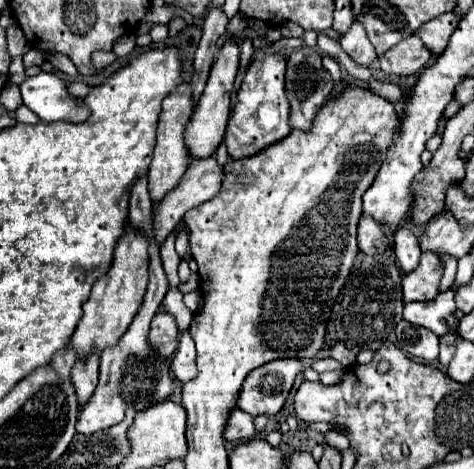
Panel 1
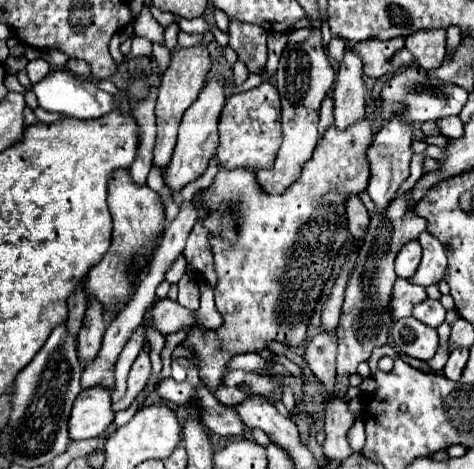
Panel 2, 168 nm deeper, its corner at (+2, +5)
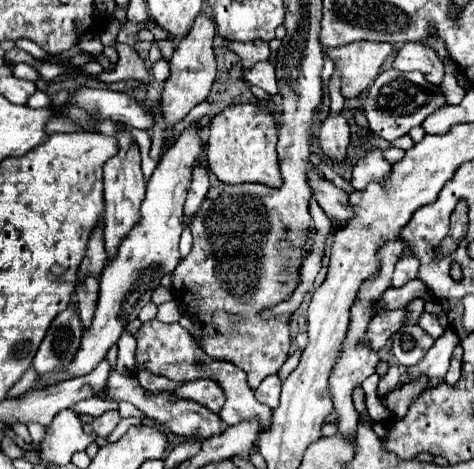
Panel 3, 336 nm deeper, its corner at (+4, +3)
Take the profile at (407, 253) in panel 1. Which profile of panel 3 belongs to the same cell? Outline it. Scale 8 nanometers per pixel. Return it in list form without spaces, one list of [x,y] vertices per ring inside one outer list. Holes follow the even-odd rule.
[[[414,255],[400,257],[400,261],[396,263],[396,269],[394,269],[394,275],[392,275],[392,287],[404,285],[406,281],[414,279],[418,275],[418,267],[420,267],[420,261]]]

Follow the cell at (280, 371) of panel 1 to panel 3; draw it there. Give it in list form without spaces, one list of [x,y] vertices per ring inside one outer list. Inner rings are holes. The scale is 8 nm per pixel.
[[[198,379],[198,381],[184,383],[182,387],[176,389],[176,397],[192,399],[200,405],[206,405],[214,413],[220,413],[222,405],[226,401],[222,387],[216,381],[210,381],[210,379]]]

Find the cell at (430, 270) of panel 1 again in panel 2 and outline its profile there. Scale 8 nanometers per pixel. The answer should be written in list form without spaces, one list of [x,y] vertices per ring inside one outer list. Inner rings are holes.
[[[396,279],[394,283],[394,291],[390,297],[390,307],[392,307],[392,315],[394,321],[410,317],[412,309],[416,303],[422,303],[426,299],[426,289],[412,285],[408,279]]]

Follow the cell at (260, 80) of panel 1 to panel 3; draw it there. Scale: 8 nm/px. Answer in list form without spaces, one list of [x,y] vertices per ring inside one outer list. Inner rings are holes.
[[[266,101],[260,103],[236,103],[228,105],[210,123],[208,139],[208,167],[224,183],[264,183],[270,187],[280,187],[282,177],[276,159],[276,119],[268,109]]]

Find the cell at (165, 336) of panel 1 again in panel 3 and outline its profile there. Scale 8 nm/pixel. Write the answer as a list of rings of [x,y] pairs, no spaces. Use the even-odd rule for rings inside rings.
[[[114,409],[114,411],[106,411],[104,415],[100,415],[100,417],[96,417],[94,421],[92,421],[92,427],[94,427],[94,431],[100,435],[100,437],[106,437],[106,435],[110,435],[112,431],[114,431],[114,427],[120,423],[120,411],[118,409]]]

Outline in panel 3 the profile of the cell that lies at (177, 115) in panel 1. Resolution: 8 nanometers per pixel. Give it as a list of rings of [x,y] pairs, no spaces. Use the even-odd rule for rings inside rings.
[[[198,15],[190,33],[178,43],[170,59],[170,77],[164,81],[160,111],[166,121],[166,131],[172,131],[178,121],[182,121],[192,107],[204,101],[210,93],[212,81],[216,77],[216,59],[214,59],[214,21],[206,15]]]

